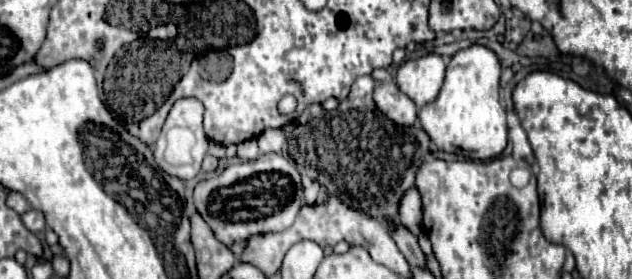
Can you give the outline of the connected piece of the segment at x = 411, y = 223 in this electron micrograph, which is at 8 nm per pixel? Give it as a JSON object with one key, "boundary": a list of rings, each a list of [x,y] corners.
{"boundary":[[[415,189],[405,191],[405,195],[399,201],[397,215],[399,215],[399,221],[409,231],[413,231],[415,235],[421,233],[421,199],[419,199],[419,193]]]}

